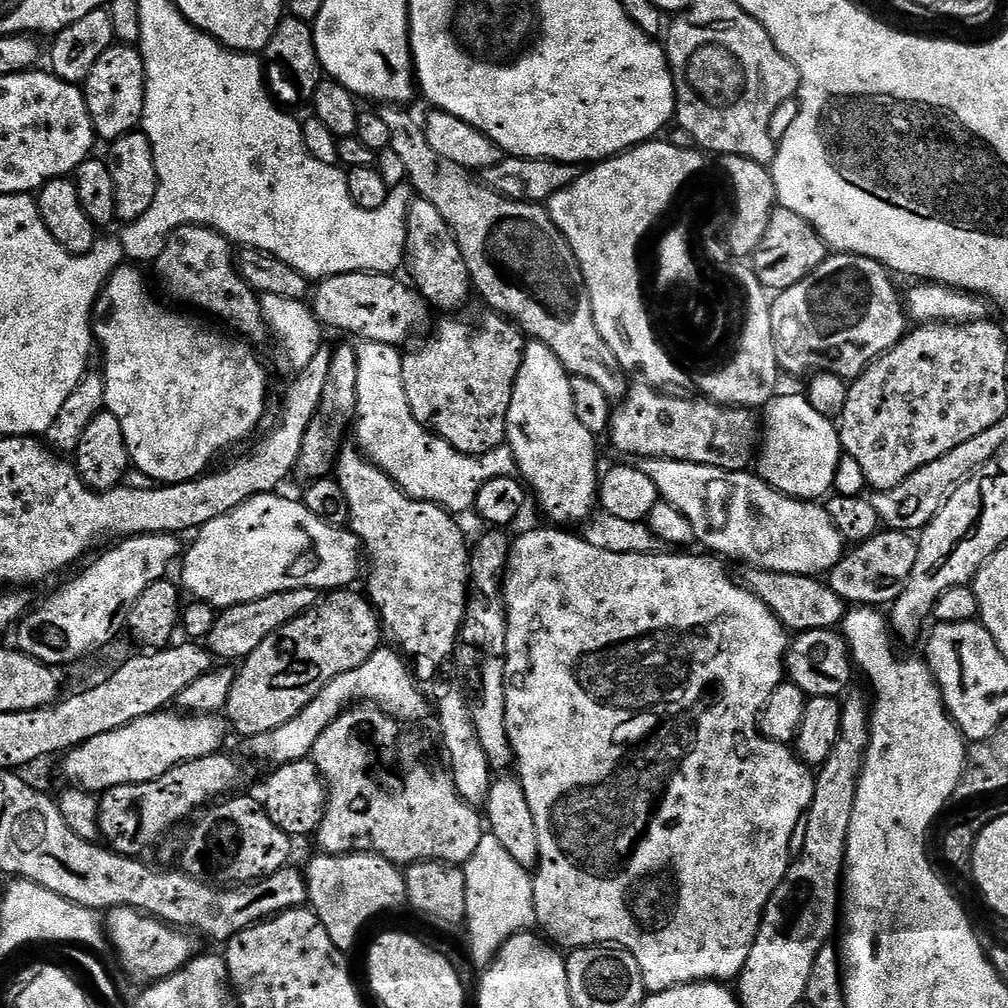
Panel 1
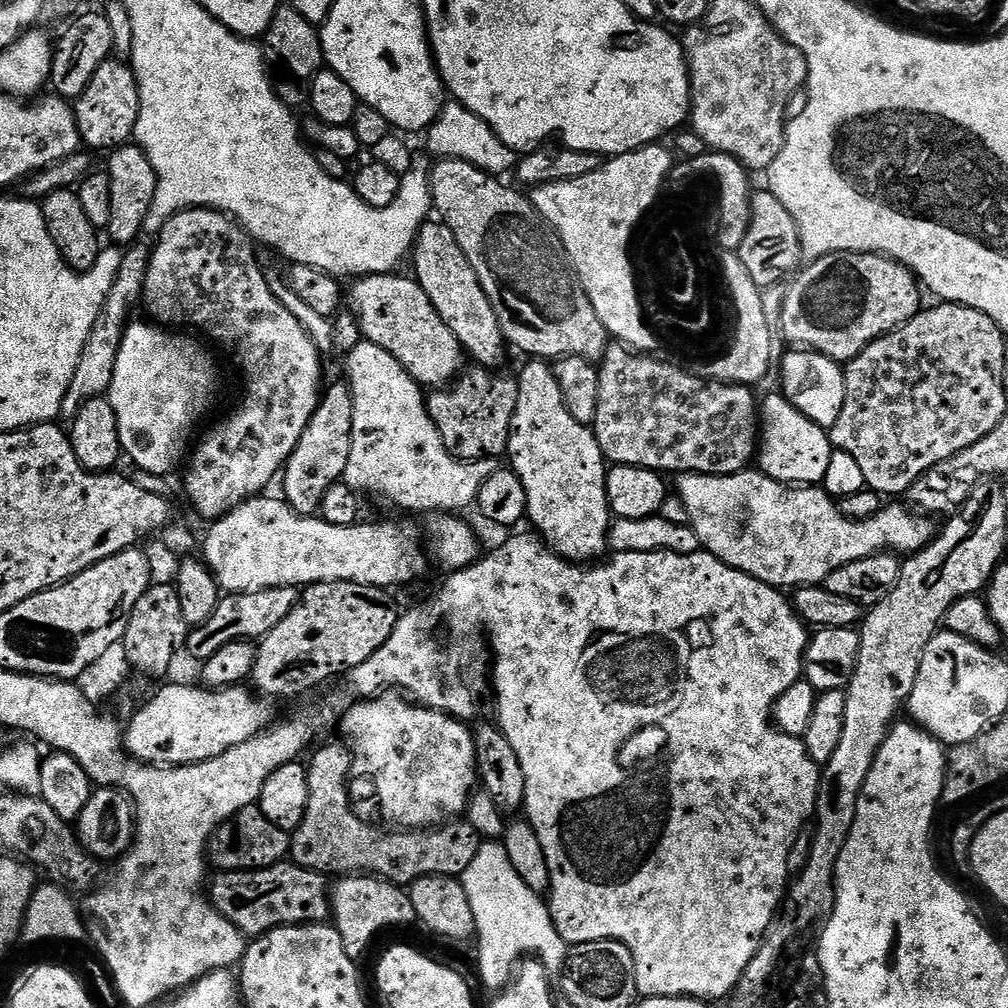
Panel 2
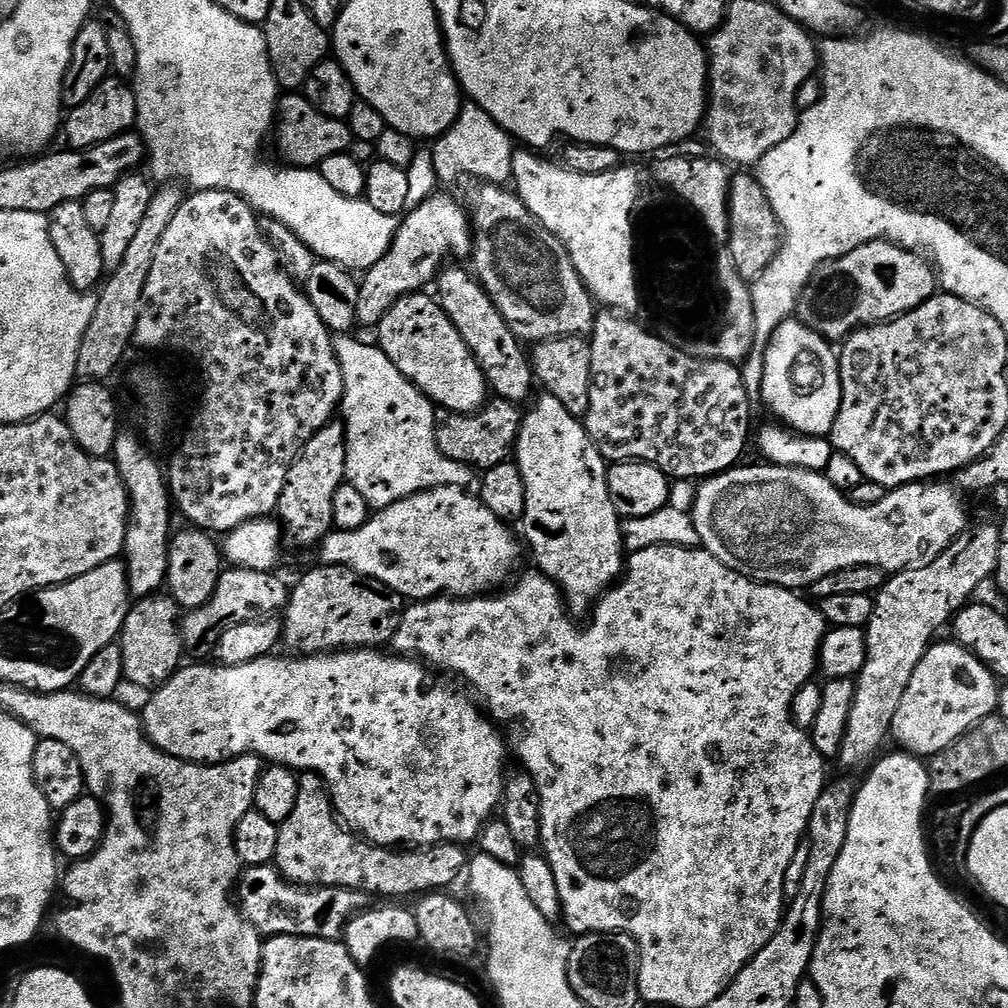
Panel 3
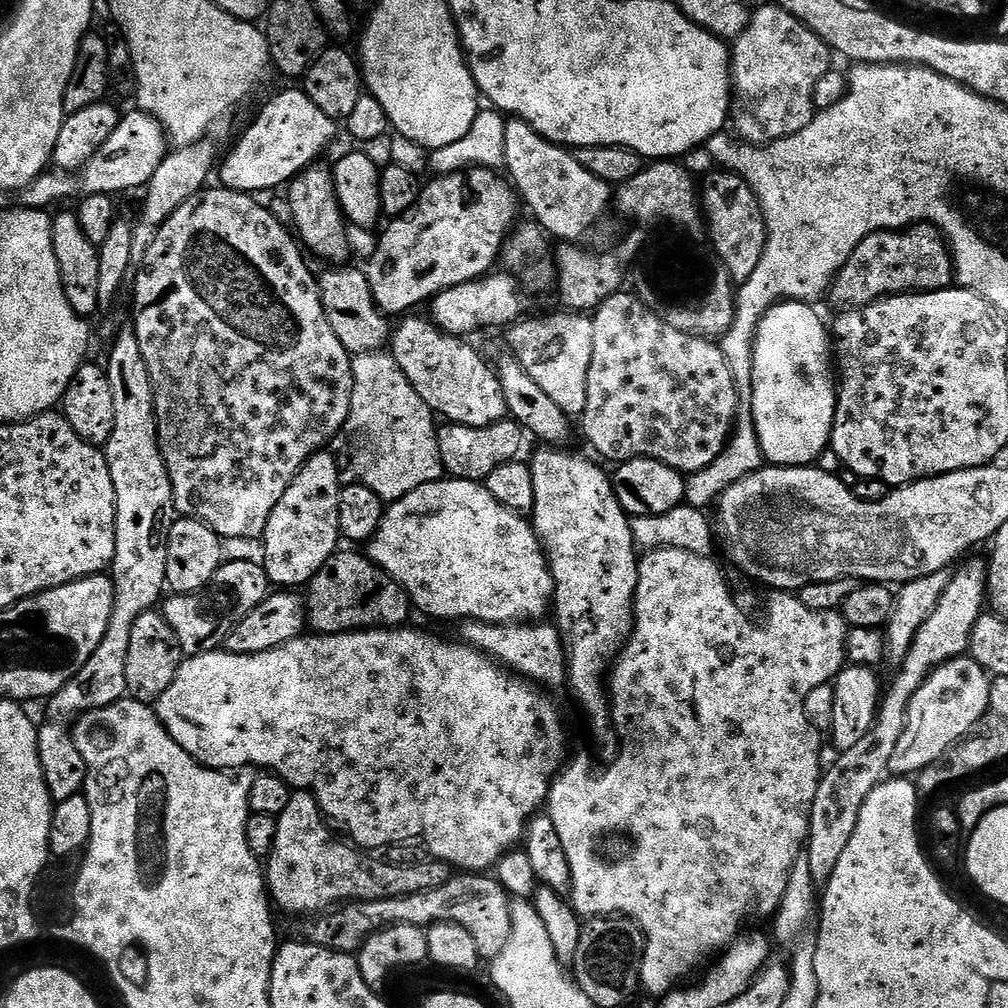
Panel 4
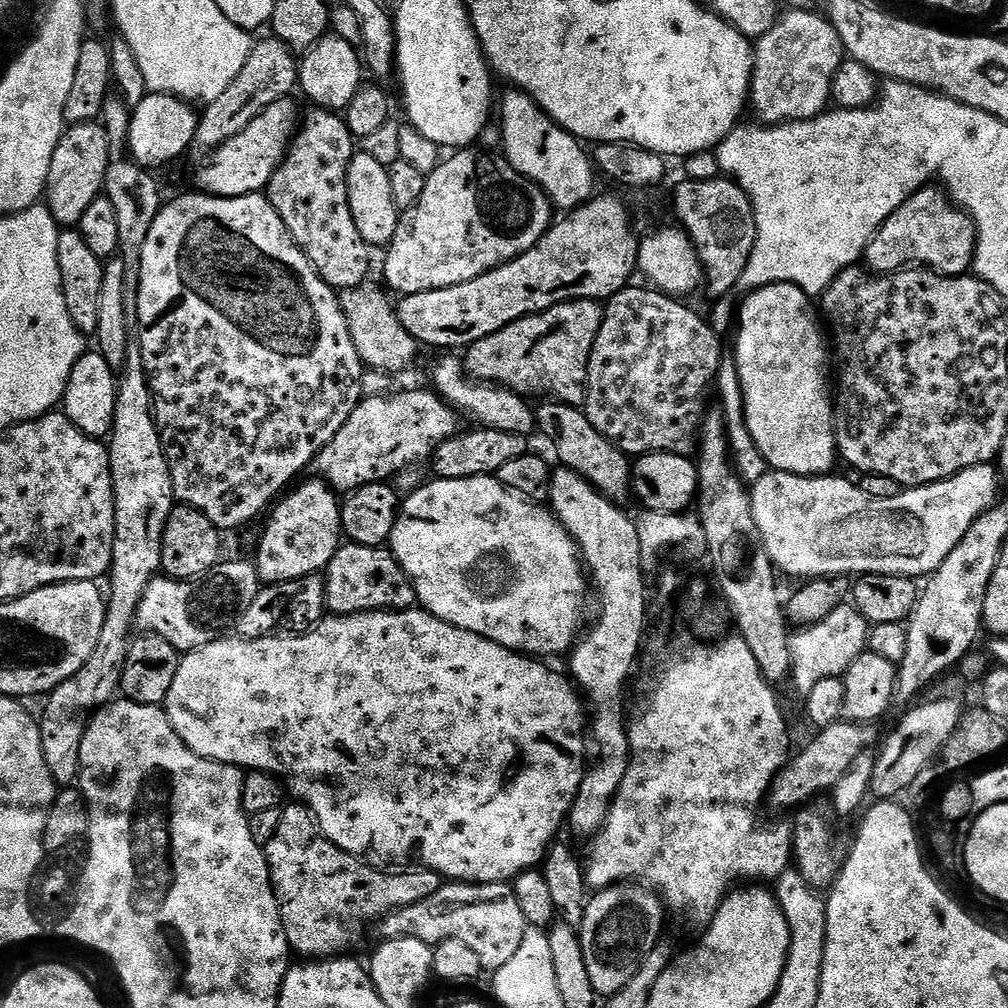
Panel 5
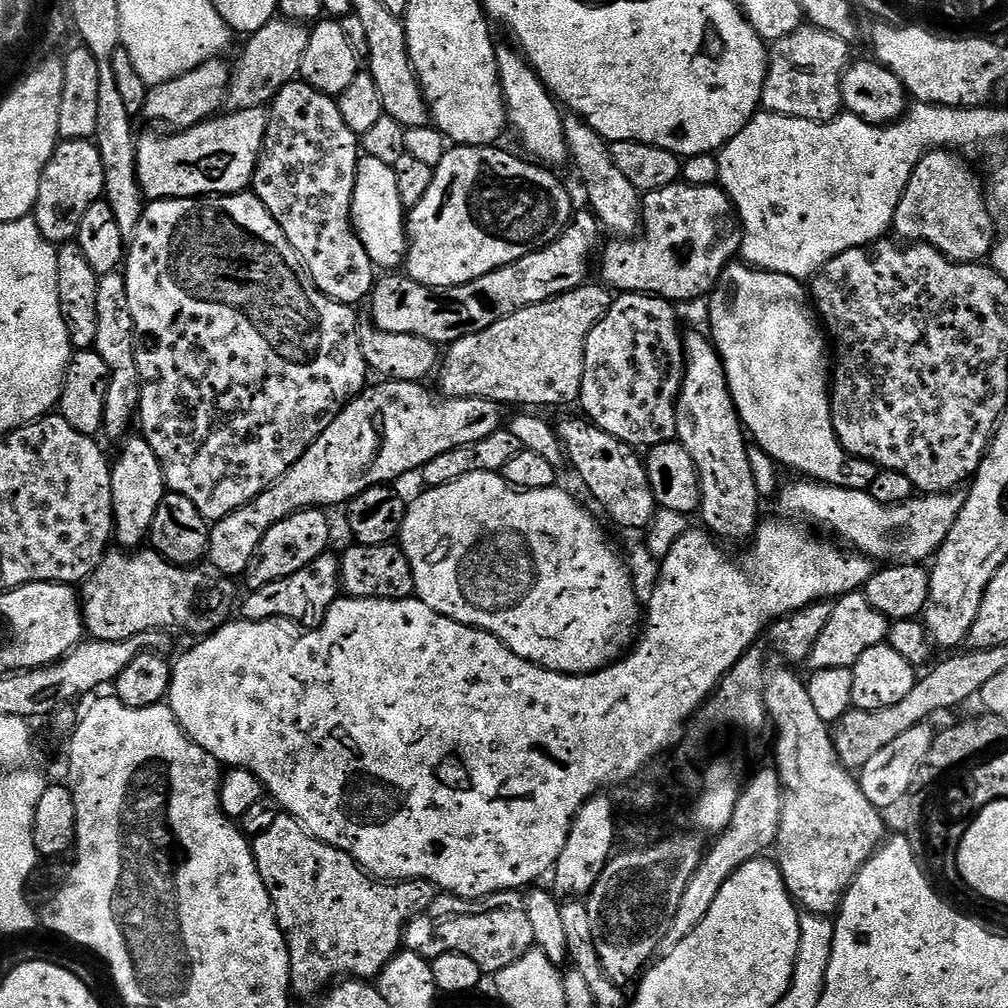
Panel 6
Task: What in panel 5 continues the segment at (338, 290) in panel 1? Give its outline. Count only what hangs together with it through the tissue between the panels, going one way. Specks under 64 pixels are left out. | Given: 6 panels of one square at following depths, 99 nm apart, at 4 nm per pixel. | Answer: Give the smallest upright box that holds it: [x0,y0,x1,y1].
[432,354,537,437]

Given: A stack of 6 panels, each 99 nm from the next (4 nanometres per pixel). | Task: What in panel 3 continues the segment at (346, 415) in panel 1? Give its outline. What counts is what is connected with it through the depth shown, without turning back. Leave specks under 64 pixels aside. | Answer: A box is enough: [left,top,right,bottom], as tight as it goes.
[278,422,346,549]

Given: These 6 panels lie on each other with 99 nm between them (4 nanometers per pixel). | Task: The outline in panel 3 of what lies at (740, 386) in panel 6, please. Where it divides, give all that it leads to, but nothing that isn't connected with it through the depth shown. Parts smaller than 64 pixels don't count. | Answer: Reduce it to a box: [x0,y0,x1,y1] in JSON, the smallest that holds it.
[761,318,842,437]

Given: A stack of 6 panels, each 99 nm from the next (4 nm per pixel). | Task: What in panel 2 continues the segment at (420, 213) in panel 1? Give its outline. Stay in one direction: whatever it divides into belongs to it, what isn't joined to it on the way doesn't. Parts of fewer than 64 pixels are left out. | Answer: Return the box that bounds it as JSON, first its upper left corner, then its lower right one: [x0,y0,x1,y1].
[410,222,510,370]

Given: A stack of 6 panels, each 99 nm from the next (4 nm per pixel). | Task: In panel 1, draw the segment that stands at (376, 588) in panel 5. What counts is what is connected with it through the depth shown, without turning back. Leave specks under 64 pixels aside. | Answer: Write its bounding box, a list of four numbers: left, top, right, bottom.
[226,590,382,738]

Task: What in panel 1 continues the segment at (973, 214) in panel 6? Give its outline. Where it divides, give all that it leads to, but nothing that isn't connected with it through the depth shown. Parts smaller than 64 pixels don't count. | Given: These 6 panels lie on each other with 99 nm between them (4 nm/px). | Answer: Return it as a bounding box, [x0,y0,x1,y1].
[772,252,910,382]

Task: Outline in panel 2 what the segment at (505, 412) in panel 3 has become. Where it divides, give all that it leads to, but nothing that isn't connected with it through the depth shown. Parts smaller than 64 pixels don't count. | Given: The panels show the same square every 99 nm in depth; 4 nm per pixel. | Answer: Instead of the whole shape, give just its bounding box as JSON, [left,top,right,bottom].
[427,366,518,461]

